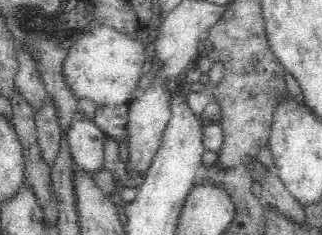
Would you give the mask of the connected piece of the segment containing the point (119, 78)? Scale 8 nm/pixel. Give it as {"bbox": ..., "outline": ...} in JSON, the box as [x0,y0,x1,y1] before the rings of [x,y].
{"bbox":[63,26,145,106],"outline":[[[99,26],[85,31],[71,46],[63,62],[63,75],[73,95],[89,98],[95,105],[109,106],[128,103],[142,76],[145,45],[133,36],[123,34],[112,26]]]}

